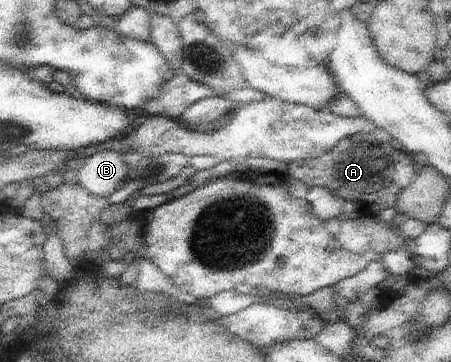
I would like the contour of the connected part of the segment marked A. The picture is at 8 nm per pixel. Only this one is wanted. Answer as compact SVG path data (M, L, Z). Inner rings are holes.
M357 133L345 137L333 149L312 160L295 160L288 164L287 178L299 179L309 188L323 186L332 189L339 201L351 201L363 217L378 216L383 209L394 207L399 194L415 181L420 167L405 149L391 147L379 141L373 133Z

